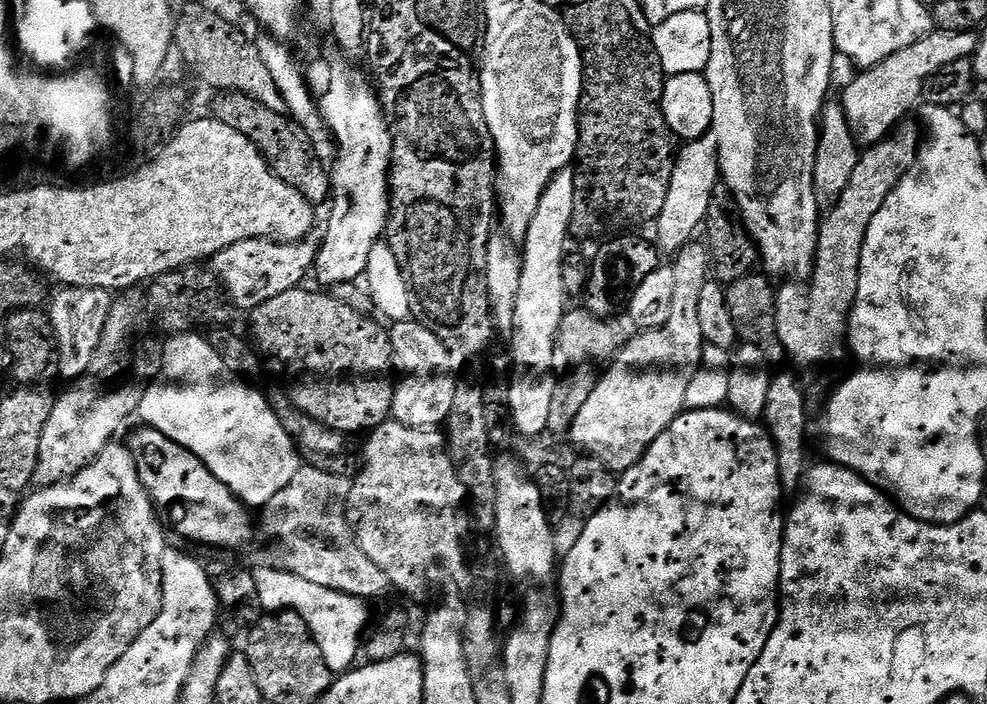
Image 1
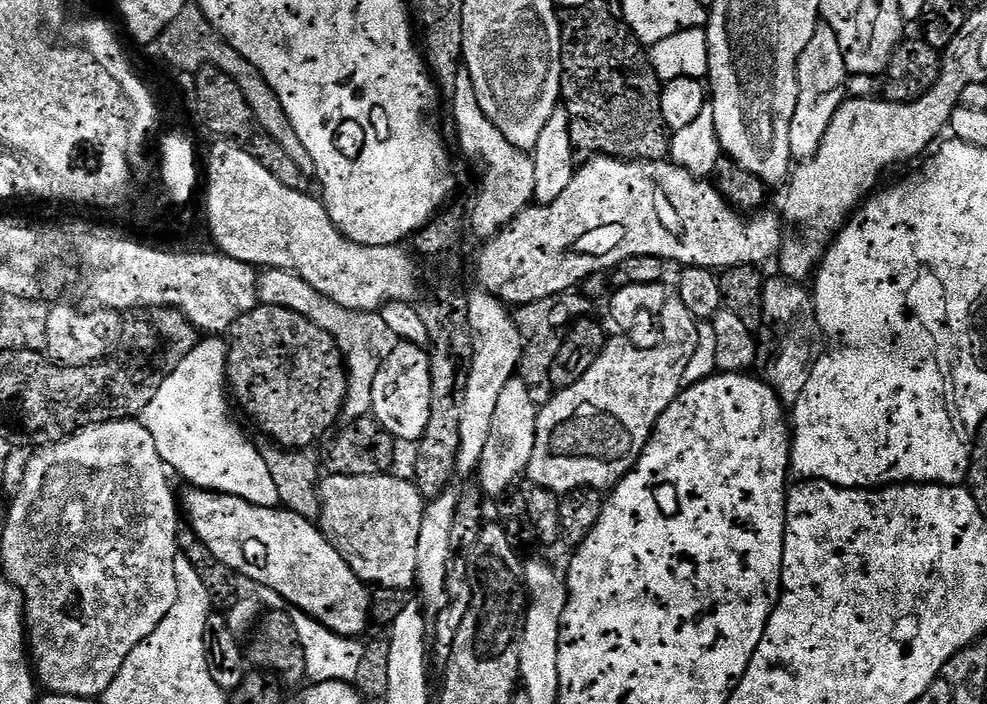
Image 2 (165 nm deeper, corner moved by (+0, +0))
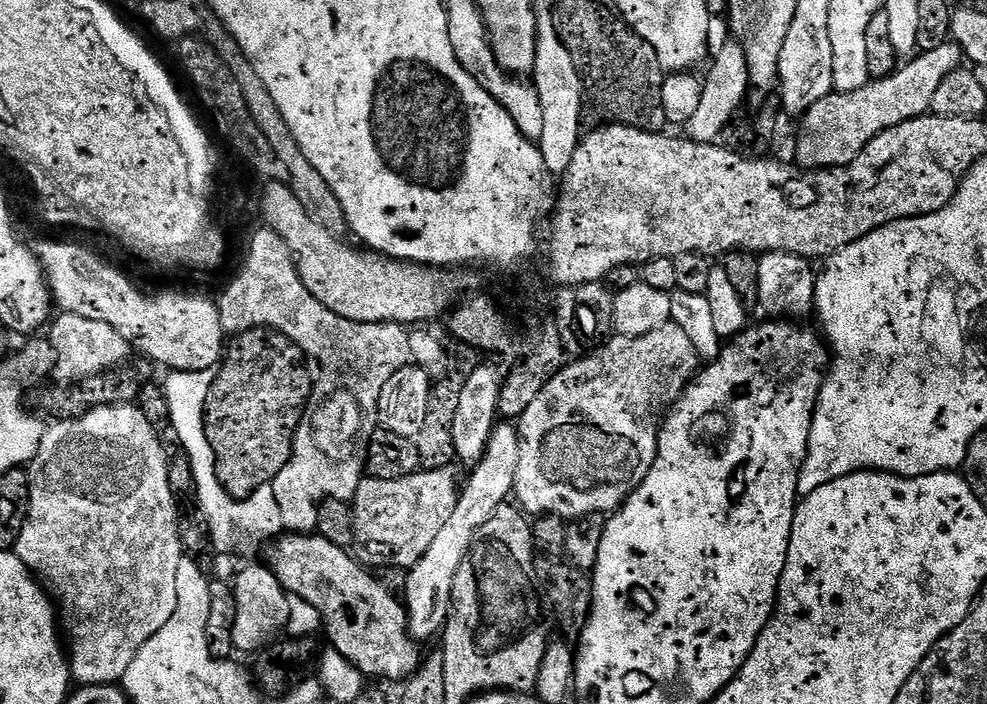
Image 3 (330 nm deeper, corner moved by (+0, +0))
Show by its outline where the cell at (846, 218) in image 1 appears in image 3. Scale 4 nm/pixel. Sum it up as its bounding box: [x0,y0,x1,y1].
[795,42,962,170]

